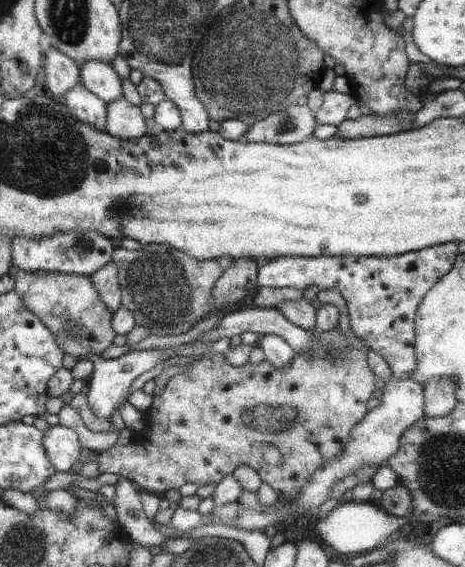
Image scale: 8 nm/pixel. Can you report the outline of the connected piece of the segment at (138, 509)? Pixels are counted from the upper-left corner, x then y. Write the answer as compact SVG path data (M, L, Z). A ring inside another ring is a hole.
M120 476L116 487L114 501L118 521L136 543L149 547L162 547L169 540L144 513L144 505L140 501L140 488L130 479Z

